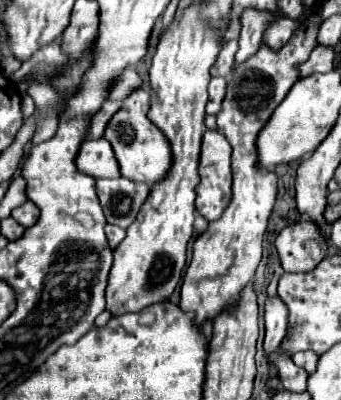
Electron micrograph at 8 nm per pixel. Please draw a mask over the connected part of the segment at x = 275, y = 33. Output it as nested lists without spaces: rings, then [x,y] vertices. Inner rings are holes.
[[[279,19],[277,23],[273,23],[273,25],[265,31],[263,41],[269,43],[269,47],[281,47],[281,43],[287,43],[287,41],[289,41],[289,35],[293,35],[293,23],[297,23],[297,21]]]

